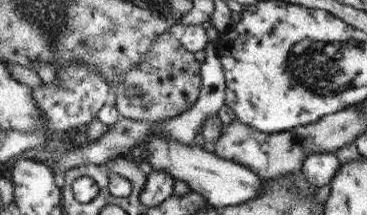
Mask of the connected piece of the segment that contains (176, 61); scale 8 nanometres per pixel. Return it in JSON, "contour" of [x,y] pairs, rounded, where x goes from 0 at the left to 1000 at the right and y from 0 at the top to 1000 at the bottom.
{"contour":[[[420,191],[392,270],[349,335],[338,335],[327,381],[316,391],[316,516],[332,549],[406,572],[455,558],[507,516],[542,437],[545,307],[548,298],[529,279],[529,251],[499,228],[482,191]]]}

